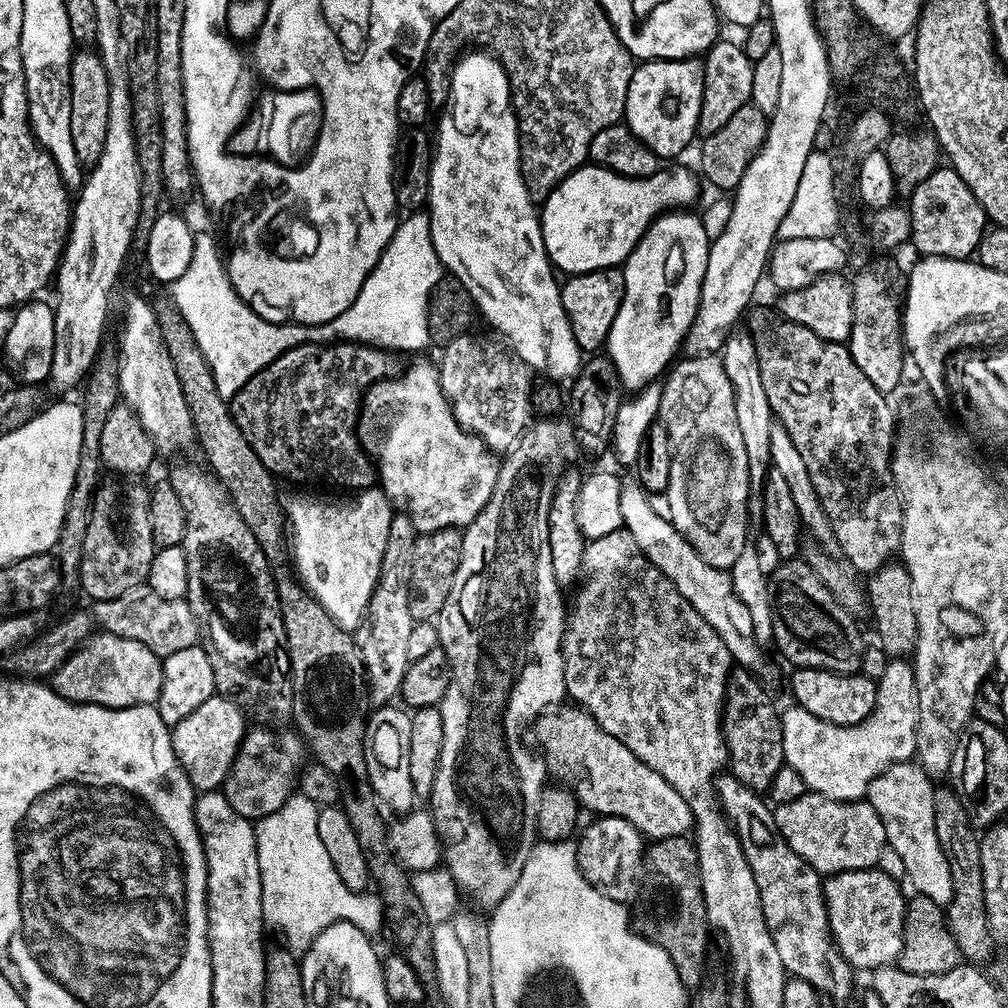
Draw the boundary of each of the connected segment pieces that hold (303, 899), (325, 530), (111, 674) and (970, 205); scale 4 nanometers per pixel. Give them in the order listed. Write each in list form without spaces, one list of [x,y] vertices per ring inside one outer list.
[[[293,794],[288,801],[274,814],[264,817],[256,828],[256,849],[258,850],[258,866],[262,878],[262,910],[264,923],[269,929],[280,927],[284,935],[283,943],[289,952],[303,954],[312,945],[312,940],[332,923],[345,920],[367,934],[375,934],[380,928],[380,923],[385,923],[386,913],[380,903],[379,895],[361,894],[352,892],[338,878],[338,870],[334,870],[334,862],[326,854],[326,846],[322,846],[322,838],[318,838],[316,813],[318,809],[310,798]]]
[[[373,486],[348,494],[345,500],[323,500],[320,496],[292,496],[286,504],[286,524],[290,529],[290,552],[296,563],[295,575],[315,600],[350,633],[362,622],[371,594],[380,578],[383,551],[394,515],[394,505],[379,487]]]
[[[103,630],[97,631],[87,640],[58,670],[50,677],[50,687],[63,700],[70,700],[73,704],[97,704],[103,708],[129,708],[139,704],[155,705],[162,690],[162,660],[154,654],[154,650],[146,650],[142,642],[134,642],[130,638],[118,638],[114,634]]]
[[[938,167],[912,192],[906,207],[912,219],[910,244],[920,251],[921,257],[945,256],[951,260],[966,260],[979,249],[986,231],[986,217],[978,198],[974,198],[970,186],[966,186],[966,182],[962,182],[962,178],[952,167]]]

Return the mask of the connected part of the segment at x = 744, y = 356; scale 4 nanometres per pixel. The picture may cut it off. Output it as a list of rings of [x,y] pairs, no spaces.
[[[747,330],[733,331],[727,337],[722,349],[724,369],[730,378],[730,386],[734,386],[734,398],[738,410],[738,426],[742,426],[744,445],[748,455],[749,477],[763,477],[769,471],[772,459],[771,446],[774,435],[774,417],[772,407],[766,398],[766,390],[762,386],[762,374],[758,370],[758,354]]]

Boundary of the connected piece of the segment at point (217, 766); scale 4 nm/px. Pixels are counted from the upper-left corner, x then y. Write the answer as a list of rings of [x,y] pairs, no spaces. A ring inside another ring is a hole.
[[[217,694],[206,698],[206,702],[198,706],[198,710],[186,714],[182,722],[171,725],[170,731],[172,749],[193,789],[197,793],[223,789],[224,779],[228,777],[228,771],[231,770],[240,744],[244,740],[246,731],[244,711],[234,701]]]

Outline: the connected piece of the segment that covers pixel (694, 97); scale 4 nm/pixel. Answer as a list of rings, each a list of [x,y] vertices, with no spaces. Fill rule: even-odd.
[[[699,59],[646,60],[635,65],[624,107],[624,122],[662,160],[682,153],[696,138],[704,89],[704,66]]]

